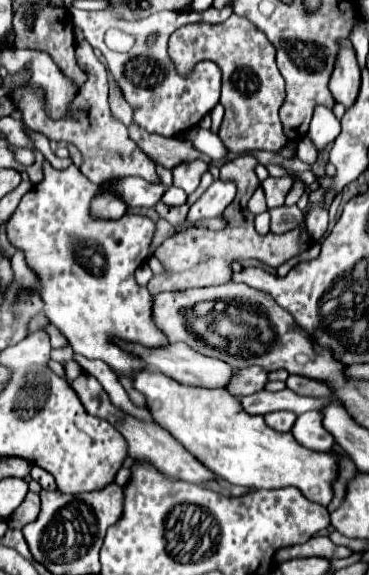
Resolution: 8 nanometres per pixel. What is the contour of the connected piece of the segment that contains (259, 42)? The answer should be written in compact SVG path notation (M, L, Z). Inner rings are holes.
M229 16L221 24L187 24L171 34L169 56L181 72L189 72L199 60L213 60L223 72L221 104L225 118L221 124L219 138L235 152L251 150L281 150L287 142L281 122L279 108L285 100L285 80L281 78L275 64L275 48L267 36L249 20L241 16ZM251 72L251 76L245 76Z

